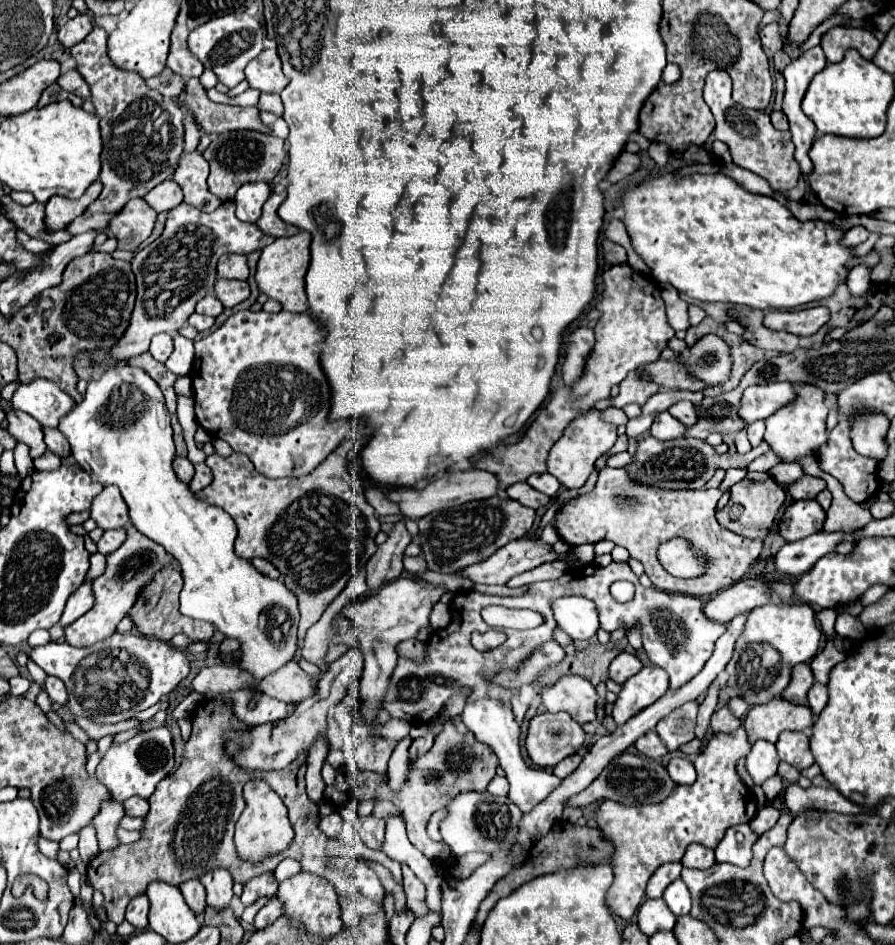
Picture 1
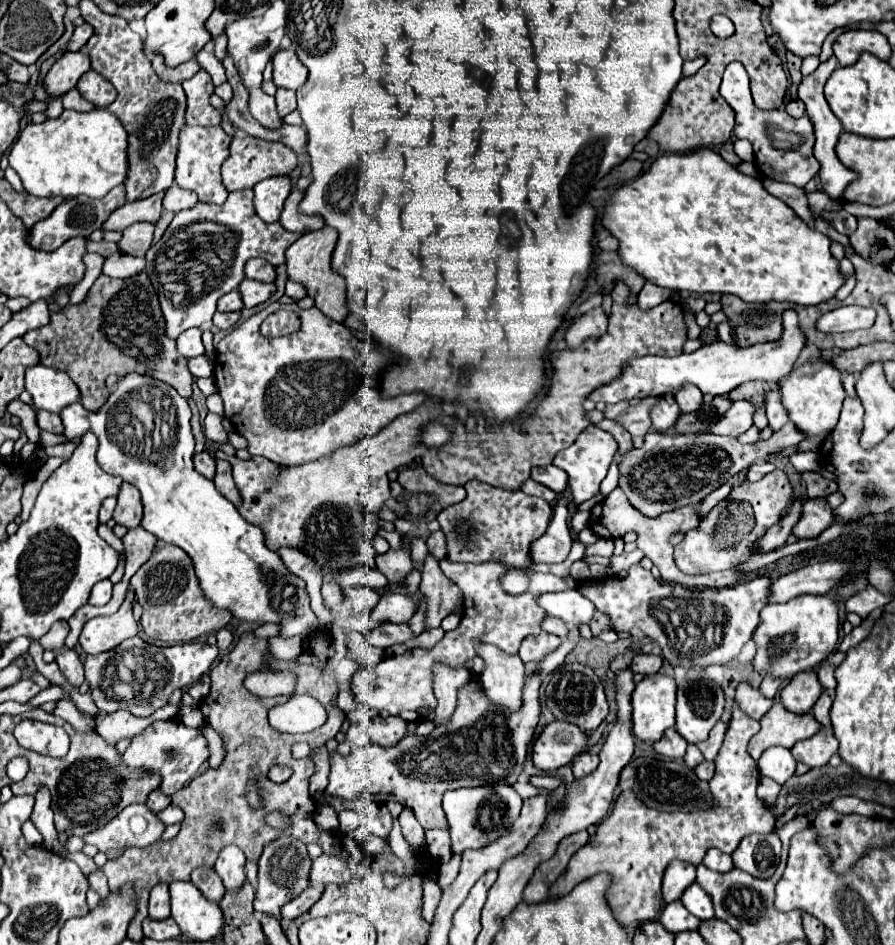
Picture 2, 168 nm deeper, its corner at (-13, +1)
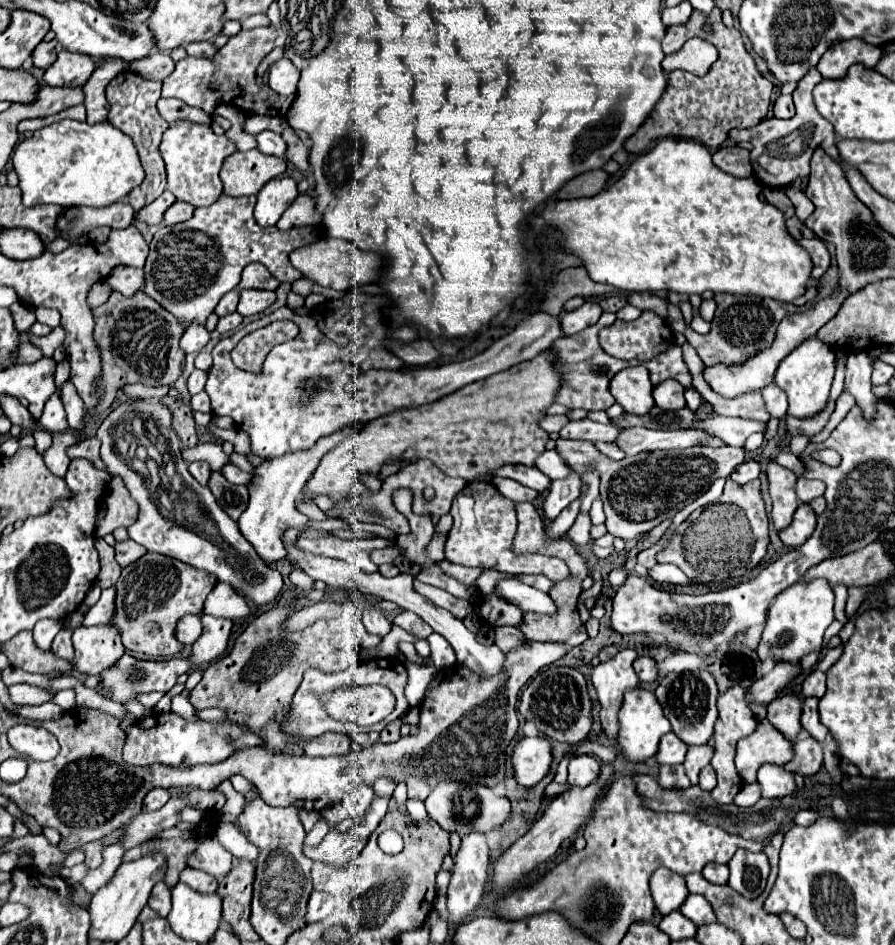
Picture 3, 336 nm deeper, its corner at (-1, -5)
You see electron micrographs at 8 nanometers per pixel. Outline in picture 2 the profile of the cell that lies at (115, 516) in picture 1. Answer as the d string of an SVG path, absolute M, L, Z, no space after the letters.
M122 483L118 493L118 505L114 509L114 521L124 527L138 527L142 521L142 501L134 485Z

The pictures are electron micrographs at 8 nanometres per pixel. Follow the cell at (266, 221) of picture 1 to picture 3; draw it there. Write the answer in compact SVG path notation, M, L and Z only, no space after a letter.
M300 195L280 217L278 229L286 231L292 227L302 227L302 225L316 225L322 221L322 215L316 213L316 199L312 195Z

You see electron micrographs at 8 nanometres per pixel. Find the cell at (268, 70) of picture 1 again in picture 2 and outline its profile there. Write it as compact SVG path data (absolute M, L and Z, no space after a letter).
M292 47L278 51L272 57L272 81L276 87L296 91L298 87L304 85L306 77L308 77L308 69L298 61Z

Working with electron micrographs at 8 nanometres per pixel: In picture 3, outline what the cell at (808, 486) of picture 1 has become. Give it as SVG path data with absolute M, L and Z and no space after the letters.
M800 477L798 479L798 487L796 487L796 495L802 503L810 503L814 497L820 497L824 493L824 483L822 481L810 481Z

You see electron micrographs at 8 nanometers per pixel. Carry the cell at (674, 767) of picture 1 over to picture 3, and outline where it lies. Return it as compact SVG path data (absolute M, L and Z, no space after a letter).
M708 765L708 767L704 767L702 771L700 771L700 783L698 783L702 789L706 789L706 791L712 791L714 787L716 787L716 773L714 773L714 769L712 769L712 765Z

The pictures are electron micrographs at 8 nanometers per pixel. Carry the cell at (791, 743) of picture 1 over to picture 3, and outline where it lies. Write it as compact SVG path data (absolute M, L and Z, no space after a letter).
M808 737L808 739L798 739L794 743L794 757L784 765L786 771L798 773L802 777L816 775L822 767L822 745Z

